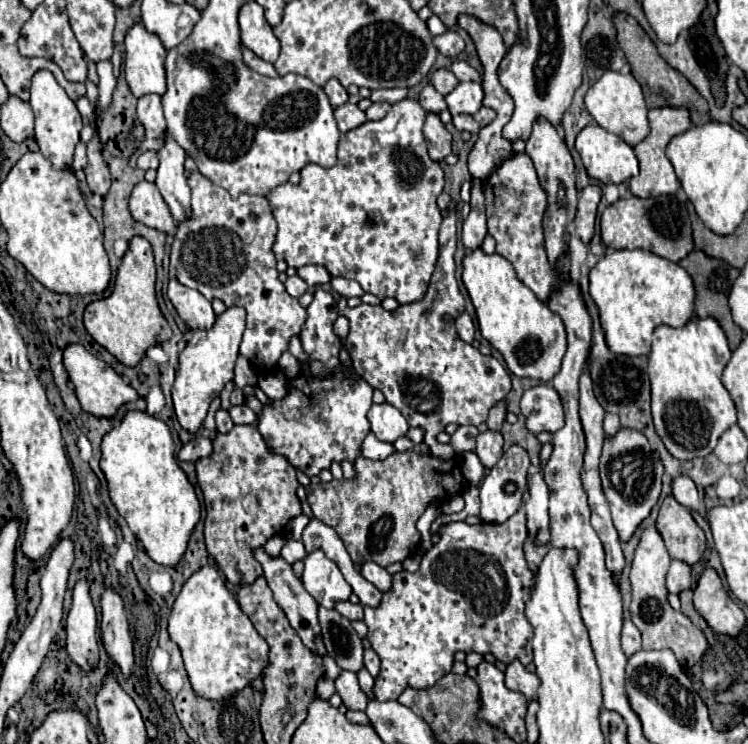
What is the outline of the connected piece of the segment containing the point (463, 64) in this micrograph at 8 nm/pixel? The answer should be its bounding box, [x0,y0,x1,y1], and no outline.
[449,61,481,81]

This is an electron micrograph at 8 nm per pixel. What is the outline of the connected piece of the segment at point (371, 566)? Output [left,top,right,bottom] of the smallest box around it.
[361,561,391,591]

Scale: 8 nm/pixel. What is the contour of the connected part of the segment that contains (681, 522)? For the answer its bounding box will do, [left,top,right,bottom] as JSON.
[657,495,705,565]

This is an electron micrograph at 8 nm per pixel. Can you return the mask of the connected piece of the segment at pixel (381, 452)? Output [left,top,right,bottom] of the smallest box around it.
[363,433,395,459]

